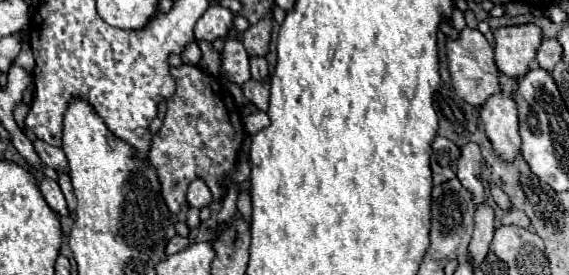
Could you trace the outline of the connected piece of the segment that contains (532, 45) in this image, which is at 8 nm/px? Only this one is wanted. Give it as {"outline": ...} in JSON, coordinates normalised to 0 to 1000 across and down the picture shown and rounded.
{"outline":[[[940,84],[895,91],[866,113],[870,229],[895,280],[916,280],[930,258],[930,229],[951,164],[951,98]]]}

